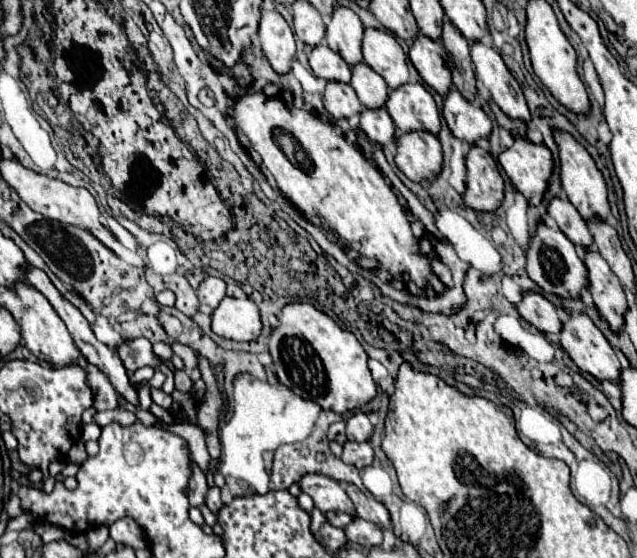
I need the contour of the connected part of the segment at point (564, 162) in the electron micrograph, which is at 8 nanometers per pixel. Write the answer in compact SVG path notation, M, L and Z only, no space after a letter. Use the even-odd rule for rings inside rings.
M555 132L555 142L559 144L559 156L561 156L561 182L563 182L563 190L569 198L569 202L577 208L577 212L581 214L581 218L585 222L599 218L599 220L607 220L611 206L607 200L607 188L605 188L605 178L599 172L599 168L595 166L593 158L589 156L589 152L567 132Z

